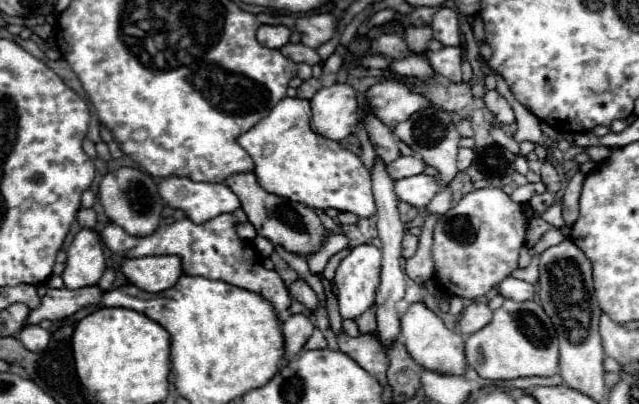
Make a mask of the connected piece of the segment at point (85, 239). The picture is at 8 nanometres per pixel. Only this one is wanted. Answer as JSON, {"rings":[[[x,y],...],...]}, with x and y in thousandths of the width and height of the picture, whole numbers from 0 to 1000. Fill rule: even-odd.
{"rings":[[[127,567],[105,616],[99,696],[105,715],[152,705],[164,671],[158,597],[146,567]]]}

